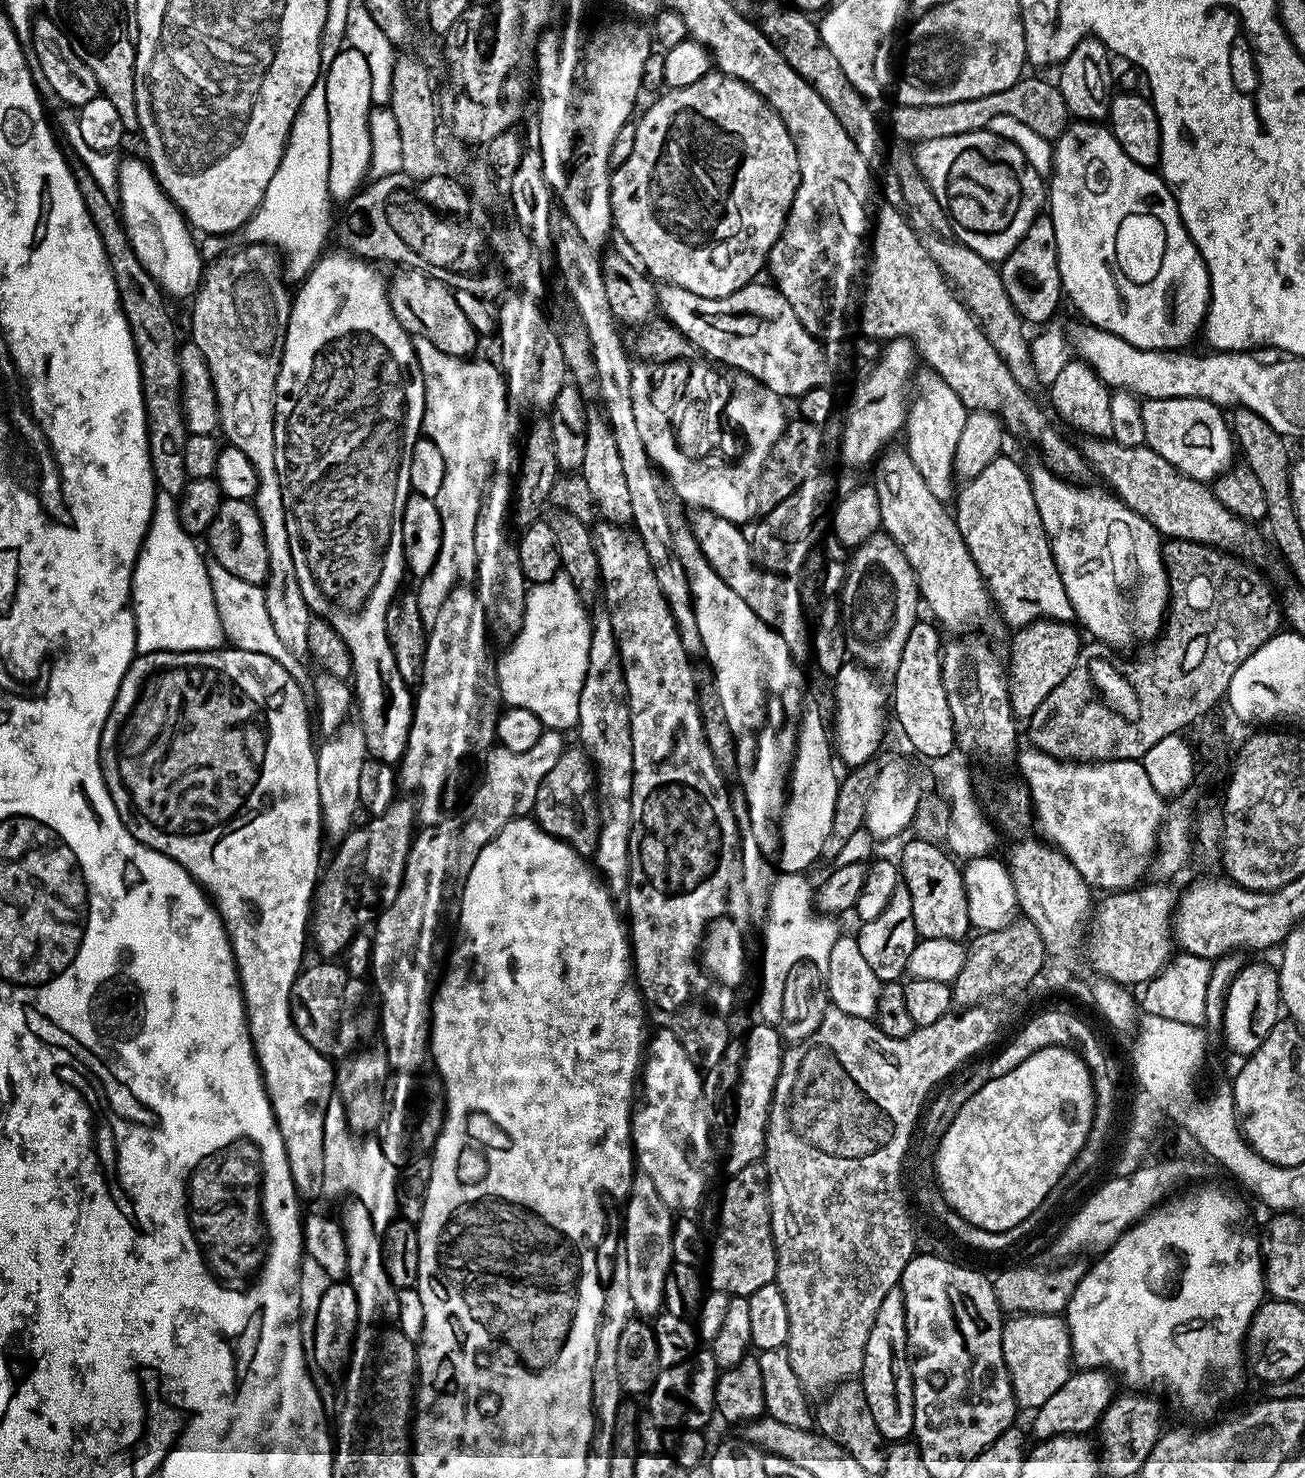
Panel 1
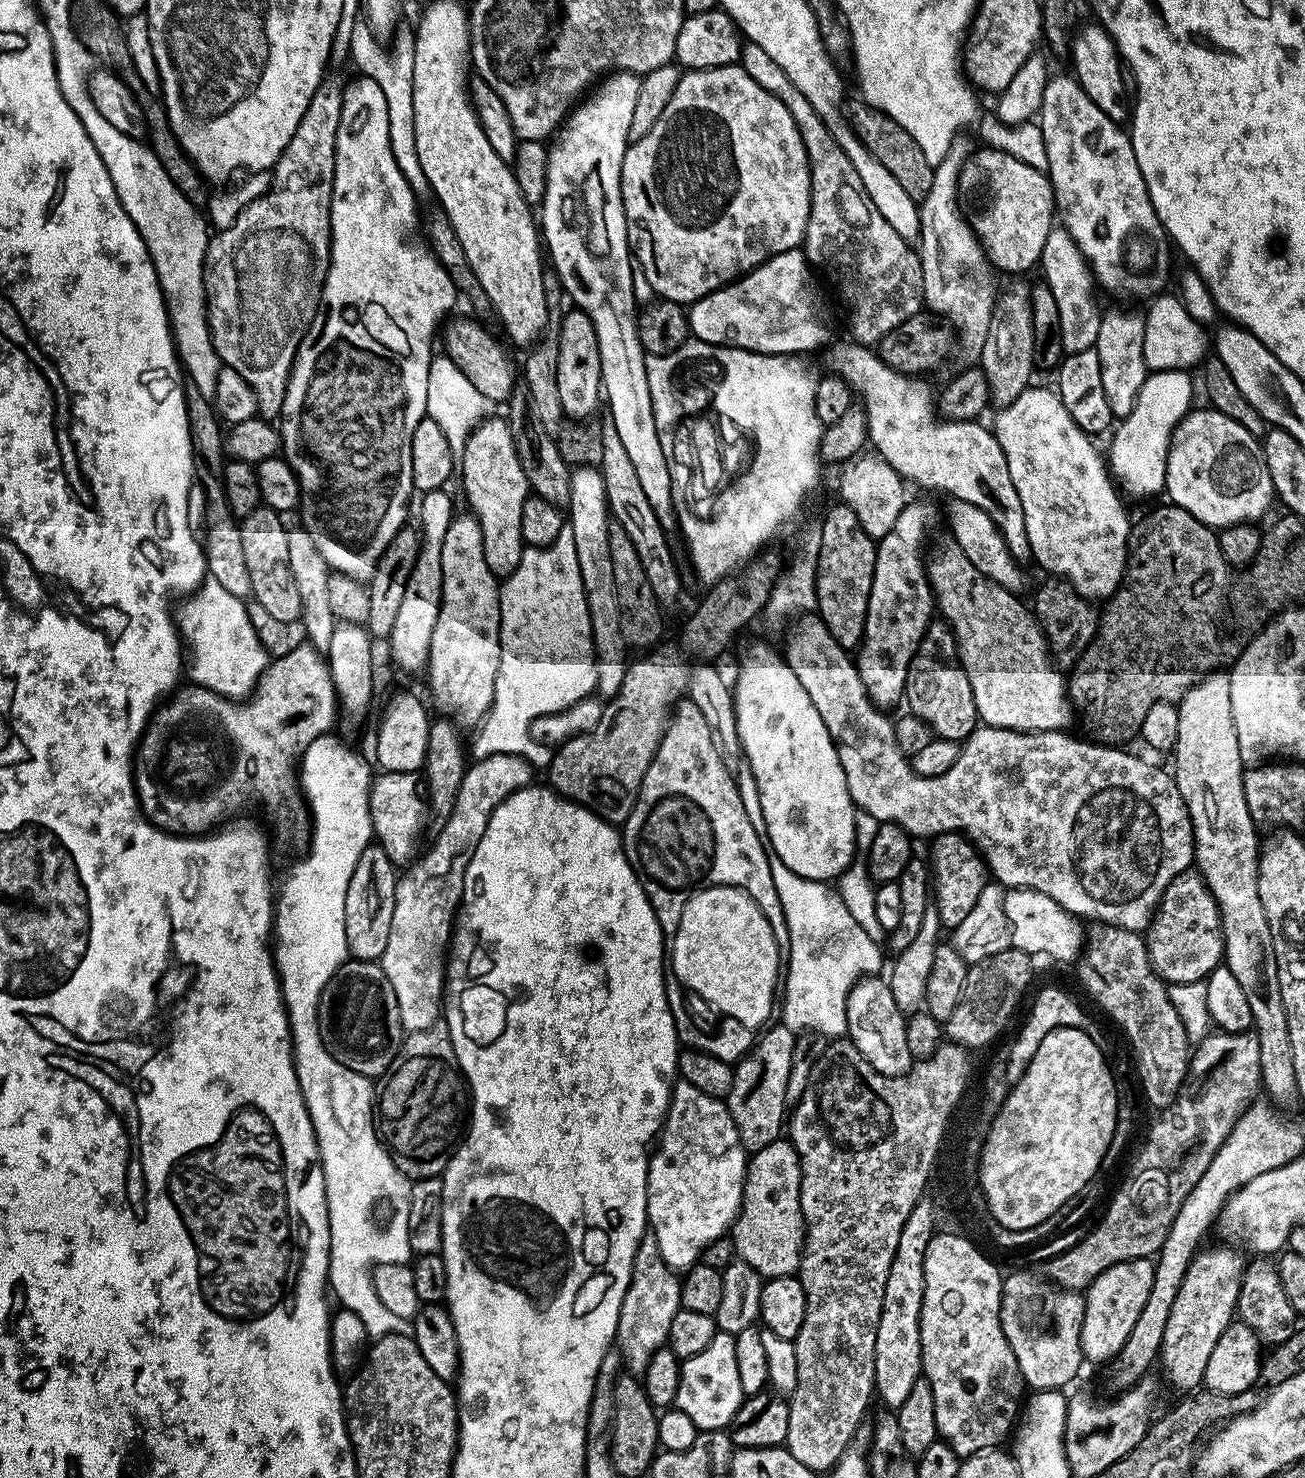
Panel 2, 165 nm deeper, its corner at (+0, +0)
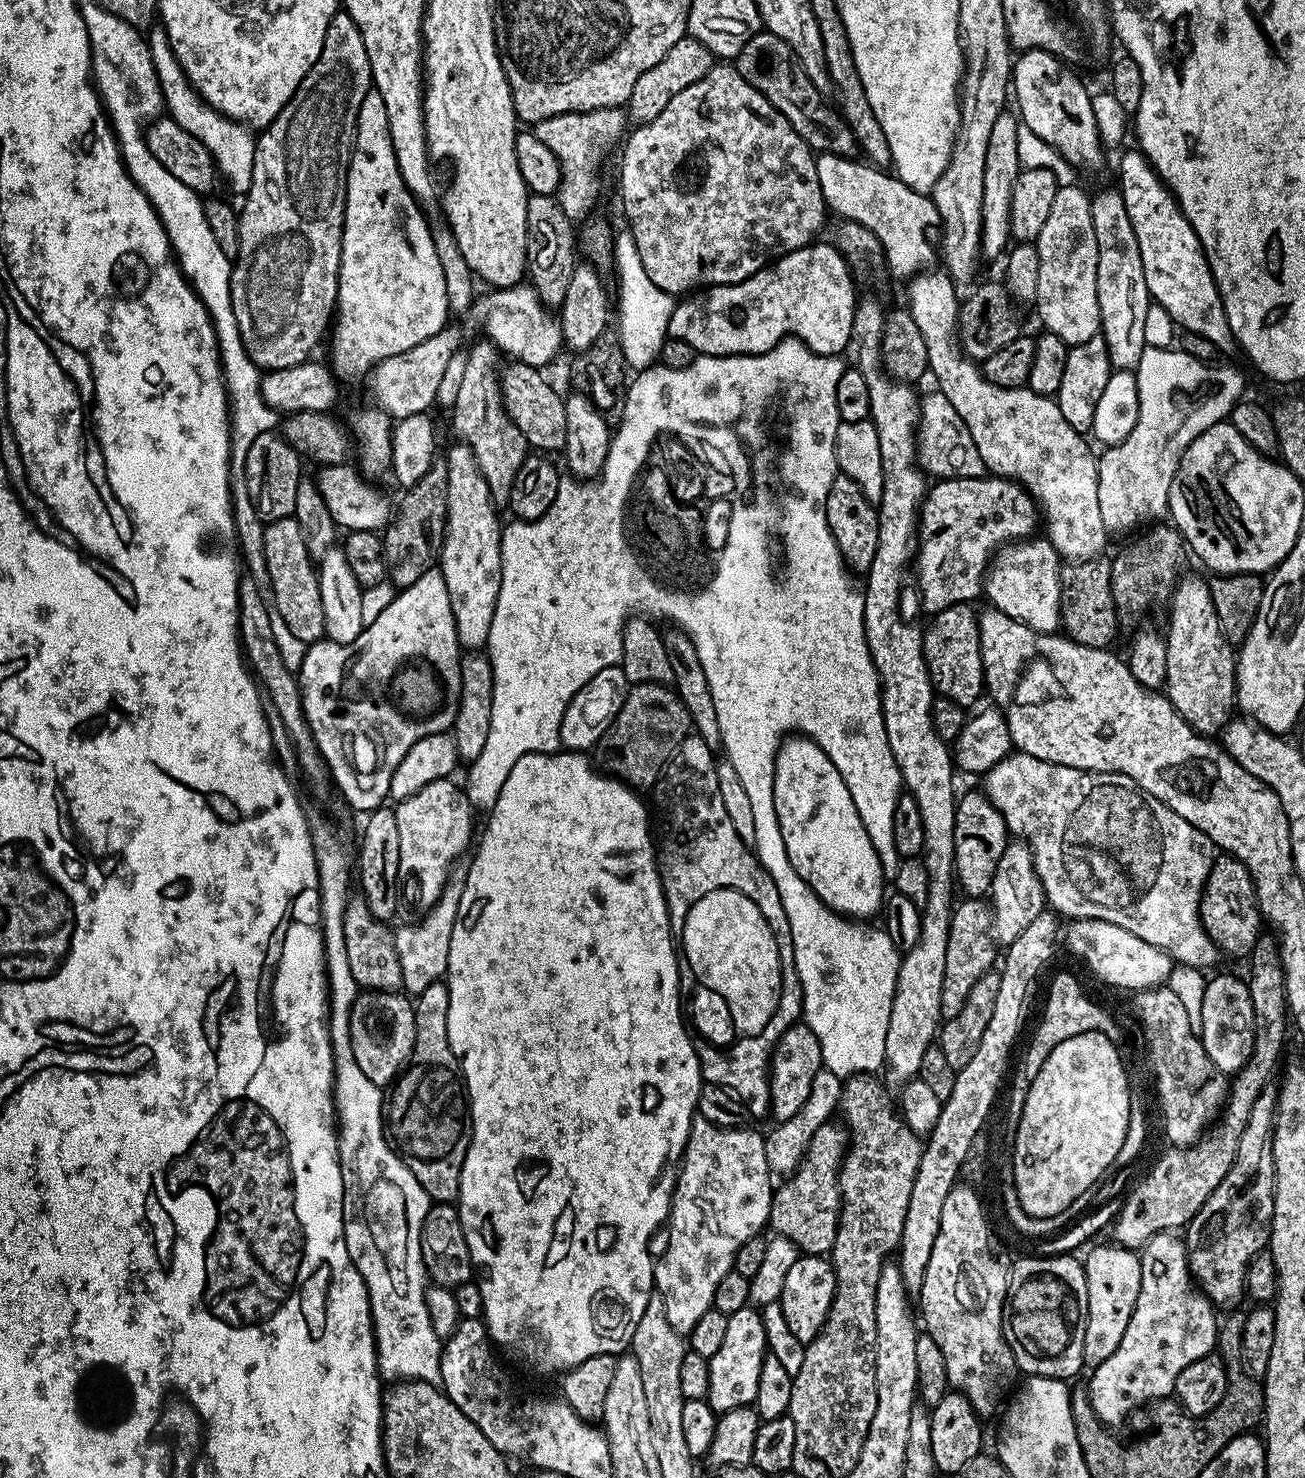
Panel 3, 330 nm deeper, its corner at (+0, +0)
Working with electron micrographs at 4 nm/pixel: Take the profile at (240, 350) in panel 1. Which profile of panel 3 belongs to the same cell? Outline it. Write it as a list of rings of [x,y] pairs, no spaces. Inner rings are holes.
[[[337,10],[330,18],[330,26],[326,30],[326,38],[322,46],[322,54],[314,66],[302,78],[298,90],[282,106],[282,110],[255,137],[256,149],[254,150],[254,170],[252,171],[252,185],[249,186],[243,197],[244,209],[239,209],[240,225],[238,226],[238,254],[234,258],[232,273],[230,274],[230,298],[234,306],[234,318],[238,318],[238,330],[242,333],[242,346],[246,346],[246,354],[250,354],[261,370],[273,368],[293,368],[305,363],[308,356],[316,348],[316,339],[320,336],[320,330],[324,322],[330,316],[331,310],[336,307],[336,291],[340,285],[340,247],[342,246],[342,234],[344,233],[344,207],[346,206],[346,190],[348,189],[348,163],[352,161],[352,143],[356,141],[356,123],[358,122],[358,110],[362,106],[362,98],[373,91],[372,71],[370,70],[370,58],[366,54],[366,46],[362,42],[362,34],[350,18],[346,10]]]

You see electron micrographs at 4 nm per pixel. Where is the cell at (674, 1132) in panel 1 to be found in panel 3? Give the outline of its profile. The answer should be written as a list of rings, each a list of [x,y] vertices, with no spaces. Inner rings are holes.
[[[700,1115],[692,1117],[690,1134],[680,1158],[676,1174],[676,1184],[672,1187],[672,1209],[668,1212],[668,1245],[654,1264],[654,1288],[662,1298],[666,1319],[679,1336],[687,1337],[694,1330],[698,1318],[706,1314],[714,1302],[714,1290],[718,1282],[733,1271],[736,1255],[742,1242],[761,1235],[768,1224],[772,1209],[774,1173],[768,1169],[764,1136],[756,1133],[752,1126],[723,1128],[706,1122]]]

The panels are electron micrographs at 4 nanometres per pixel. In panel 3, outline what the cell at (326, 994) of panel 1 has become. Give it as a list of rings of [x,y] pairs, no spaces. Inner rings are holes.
[[[361,991],[348,1014],[348,1025],[354,1062],[358,1062],[362,1074],[375,1084],[391,1085],[399,1077],[414,1047],[413,1001],[399,991]]]

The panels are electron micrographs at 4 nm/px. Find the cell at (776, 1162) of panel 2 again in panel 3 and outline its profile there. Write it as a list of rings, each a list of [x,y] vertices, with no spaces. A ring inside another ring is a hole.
[[[829,1122],[818,1126],[802,1163],[772,1194],[772,1209],[768,1215],[771,1231],[777,1236],[790,1238],[801,1253],[809,1256],[827,1257],[831,1253],[840,1221],[840,1166],[844,1163],[850,1136],[837,1124]]]

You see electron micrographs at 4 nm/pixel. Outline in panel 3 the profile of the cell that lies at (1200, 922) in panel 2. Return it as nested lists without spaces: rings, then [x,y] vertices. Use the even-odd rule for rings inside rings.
[[[1220,854],[1213,859],[1200,899],[1200,921],[1212,943],[1223,955],[1225,952],[1228,956],[1251,957],[1256,939],[1262,934],[1262,917],[1252,875],[1238,857]]]

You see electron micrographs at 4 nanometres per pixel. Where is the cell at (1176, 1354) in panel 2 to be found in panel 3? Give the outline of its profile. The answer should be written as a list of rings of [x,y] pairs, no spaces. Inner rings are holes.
[[[1269,1086],[1263,1088],[1258,1094],[1258,1098],[1254,1102],[1254,1106],[1250,1110],[1250,1118],[1246,1122],[1246,1130],[1242,1130],[1242,1138],[1238,1138],[1238,1154],[1234,1154],[1234,1162],[1230,1166],[1230,1170],[1226,1174],[1226,1178],[1222,1178],[1222,1182],[1218,1182],[1218,1186],[1214,1190],[1214,1194],[1210,1194],[1210,1198],[1206,1198],[1206,1202],[1198,1210],[1198,1214],[1194,1214],[1194,1218],[1186,1225],[1186,1247],[1188,1250],[1188,1268],[1192,1272],[1192,1279],[1196,1282],[1196,1287],[1203,1292],[1206,1299],[1212,1301],[1217,1309],[1232,1308],[1240,1299],[1245,1299],[1246,1285],[1248,1282],[1248,1267],[1252,1259],[1259,1252],[1268,1248],[1268,1237],[1272,1235],[1272,1215],[1274,1214],[1274,1194],[1276,1193],[1276,1175],[1274,1174],[1274,1150],[1272,1149],[1272,1123],[1274,1122],[1274,1112],[1276,1110],[1276,1093],[1275,1087]]]

